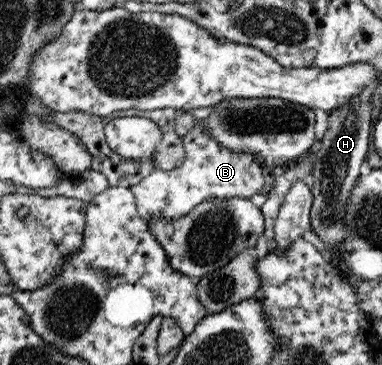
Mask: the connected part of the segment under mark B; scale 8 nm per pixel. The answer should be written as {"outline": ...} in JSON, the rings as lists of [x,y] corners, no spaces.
{"outline":[[[197,126],[192,127],[183,142],[186,158],[181,167],[165,171],[159,166],[154,166],[148,177],[130,187],[136,199],[138,214],[143,219],[149,219],[151,215],[177,219],[181,215],[187,215],[195,205],[203,203],[209,197],[251,198],[263,189],[265,181],[261,171],[262,165],[255,160],[255,156],[231,152]]]}

